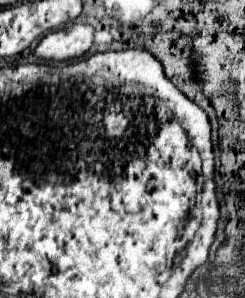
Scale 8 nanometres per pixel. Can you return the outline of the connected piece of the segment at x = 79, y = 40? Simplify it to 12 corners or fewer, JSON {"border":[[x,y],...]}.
{"border":[[75,23],[49,33],[33,55],[45,61],[81,57],[93,27]]}

